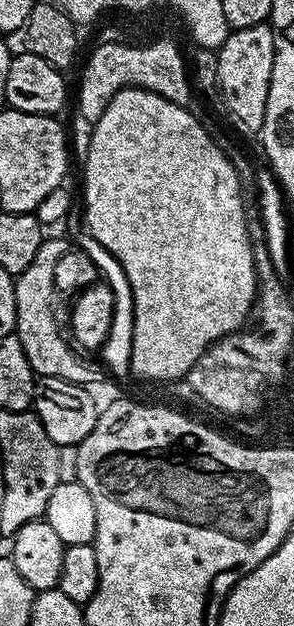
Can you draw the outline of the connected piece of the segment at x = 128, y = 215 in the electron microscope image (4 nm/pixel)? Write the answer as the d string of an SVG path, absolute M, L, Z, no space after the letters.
M124 88L120 90L119 95L111 101L111 105L104 114L94 123L94 129L92 131L92 141L88 145L88 153L85 158L85 164L87 164L87 174L83 177L83 193L81 189L81 201L87 204L87 225L85 225L86 232L90 233L93 239L97 239L97 243L101 247L112 253L113 258L117 259L117 262L124 269L125 277L129 281L129 287L132 289L132 295L135 299L135 331L132 339L132 355L131 355L131 369L134 376L144 377L147 381L163 381L168 377L169 380L175 381L178 379L186 378L187 374L197 364L202 355L208 349L208 346L215 344L216 341L224 340L226 337L230 337L240 332L244 328L243 325L247 321L247 316L250 315L250 309L253 310L257 305L257 294L260 292L259 275L255 265L254 247L250 242L250 233L247 230L247 210L246 204L239 206L239 197L244 196L242 189L242 183L239 181L238 172L235 170L233 163L228 156L224 156L224 150L215 145L213 139L208 136L208 132L200 128L198 120L190 117L185 113L184 106L172 104L171 101L165 97L154 96L149 90L139 88Z

